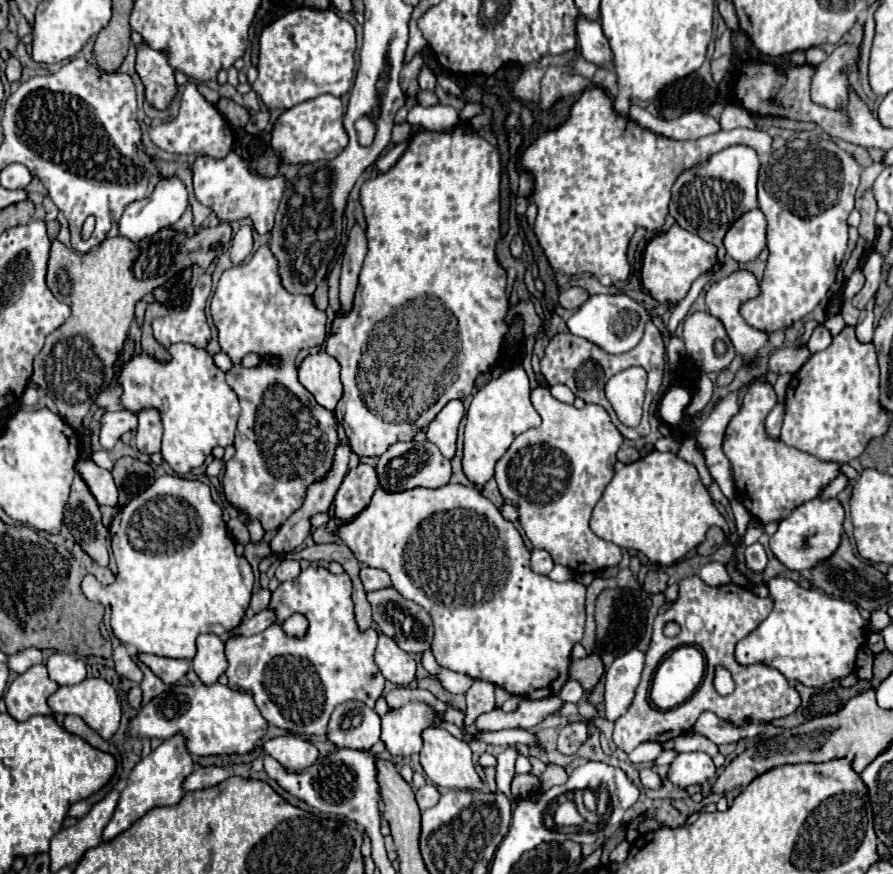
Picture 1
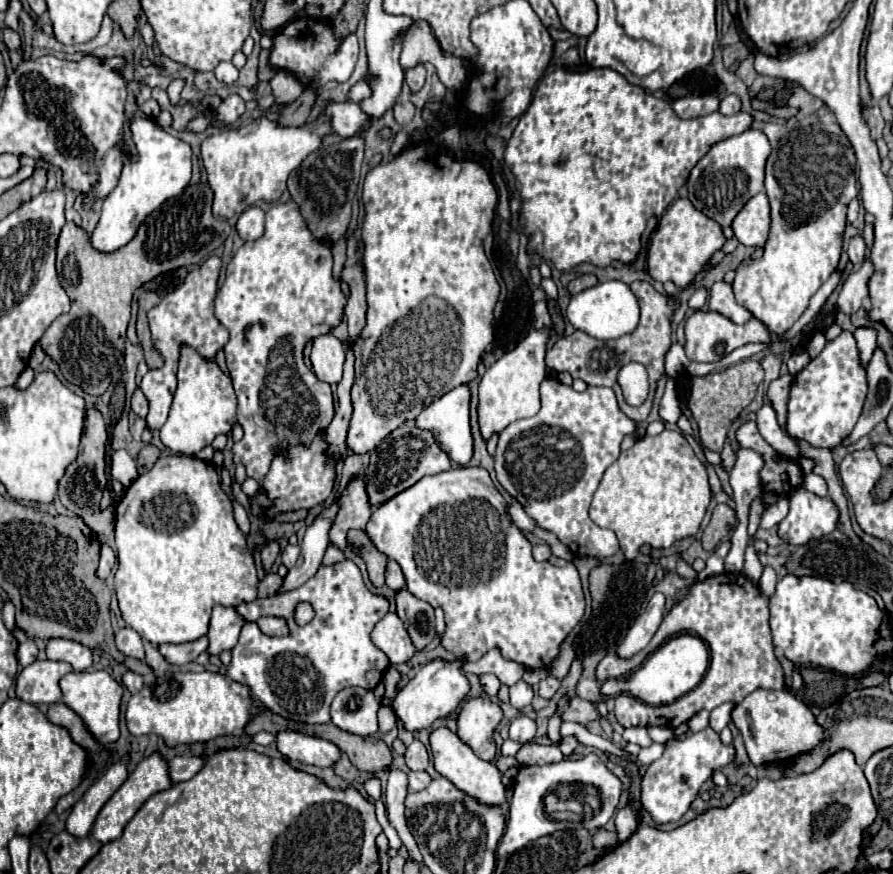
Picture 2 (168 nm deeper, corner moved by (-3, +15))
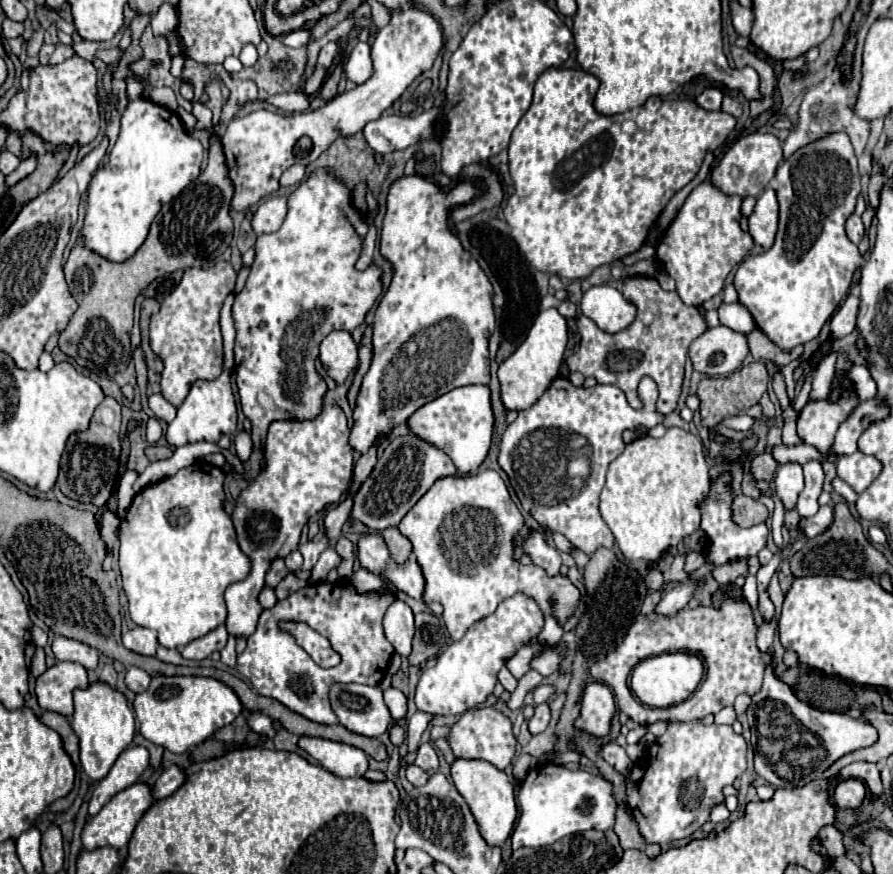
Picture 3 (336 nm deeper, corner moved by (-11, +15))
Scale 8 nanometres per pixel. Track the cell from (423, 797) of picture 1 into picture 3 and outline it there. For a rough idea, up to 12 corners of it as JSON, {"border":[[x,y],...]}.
{"border":[[407,767],[407,779],[415,787],[427,783],[429,773],[417,767]]}

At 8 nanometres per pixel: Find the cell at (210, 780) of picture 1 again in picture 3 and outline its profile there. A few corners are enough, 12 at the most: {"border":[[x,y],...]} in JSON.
{"border":[[171,765],[155,781],[155,799],[169,797],[187,779],[181,765]]}

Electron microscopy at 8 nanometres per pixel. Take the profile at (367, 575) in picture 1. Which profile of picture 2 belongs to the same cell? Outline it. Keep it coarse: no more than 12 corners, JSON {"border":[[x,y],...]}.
{"border":[[397,561],[387,565],[387,587],[405,589],[405,577]]}

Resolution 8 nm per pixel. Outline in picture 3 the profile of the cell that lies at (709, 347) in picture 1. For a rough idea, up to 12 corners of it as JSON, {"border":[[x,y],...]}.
{"border":[[709,327],[689,345],[693,369],[727,375],[749,355],[747,335]]}

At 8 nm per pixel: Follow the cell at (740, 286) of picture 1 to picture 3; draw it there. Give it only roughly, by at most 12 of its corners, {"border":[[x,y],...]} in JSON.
{"border":[[721,303],[719,321],[751,333],[755,321],[741,303]]}

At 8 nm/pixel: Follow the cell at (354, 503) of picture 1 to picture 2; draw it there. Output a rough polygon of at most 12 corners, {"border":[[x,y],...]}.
{"border":[[365,481],[347,485],[331,527],[331,545],[345,551],[347,531],[371,517]]}

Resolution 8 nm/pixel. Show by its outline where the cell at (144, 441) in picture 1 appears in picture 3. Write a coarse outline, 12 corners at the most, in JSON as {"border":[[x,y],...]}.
{"border":[[231,263],[185,269],[151,317],[161,395],[223,367]]}

